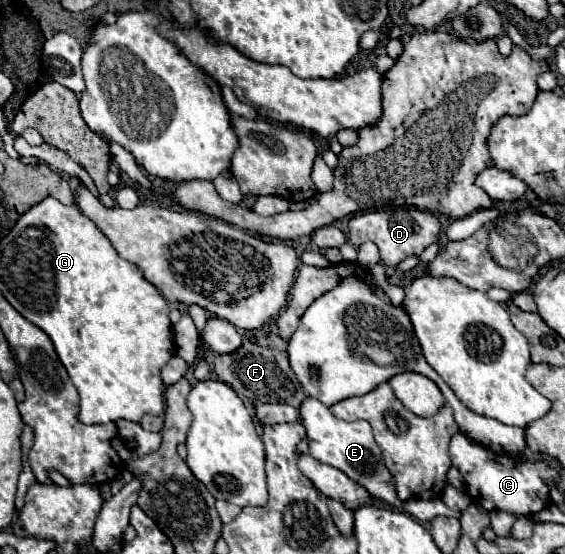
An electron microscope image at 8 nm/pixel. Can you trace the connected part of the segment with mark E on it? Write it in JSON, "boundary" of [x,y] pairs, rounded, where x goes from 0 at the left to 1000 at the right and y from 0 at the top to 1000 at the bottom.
{"boundary":[[[543,717],[533,735],[533,764],[543,778],[543,792],[547,792],[547,821],[554,821],[561,832],[579,836],[600,850],[607,850],[621,868],[628,868],[632,875],[639,875],[653,894],[681,904],[685,912],[710,919],[713,904],[703,897],[699,886],[699,872],[696,872],[696,857],[688,854],[688,847],[681,843],[678,832],[678,818],[671,810],[671,803],[660,792],[660,778],[657,767],[650,760],[604,760],[596,753],[589,753],[589,745],[582,742],[579,731],[572,731],[568,724]]]}

